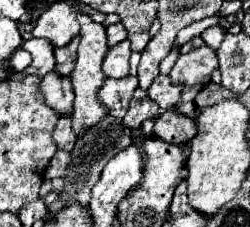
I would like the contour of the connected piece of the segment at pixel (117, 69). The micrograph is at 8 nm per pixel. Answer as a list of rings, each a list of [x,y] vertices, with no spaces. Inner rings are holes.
[[[128,39],[122,41],[122,43],[118,43],[118,45],[114,45],[108,51],[106,59],[104,59],[104,65],[102,65],[104,73],[108,77],[114,77],[114,79],[126,77],[130,73],[130,67],[128,67],[130,55],[132,55],[132,49],[130,49],[130,41]]]

